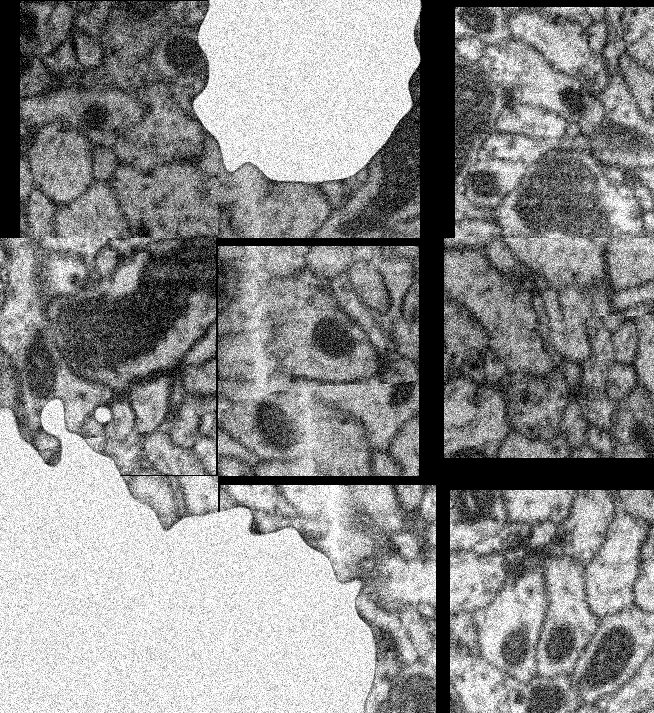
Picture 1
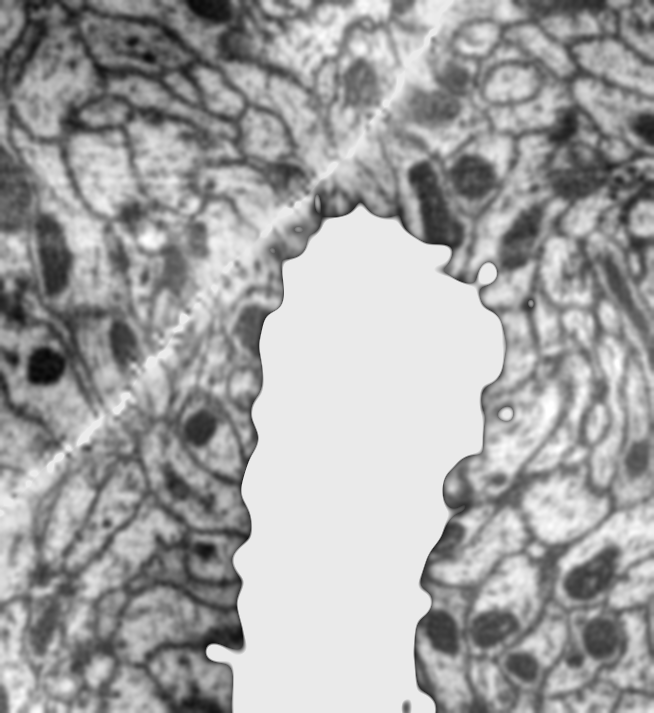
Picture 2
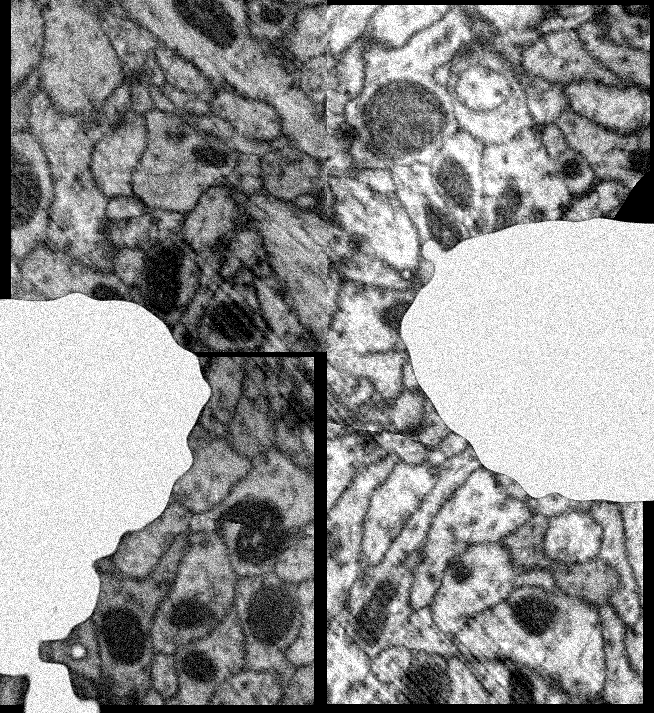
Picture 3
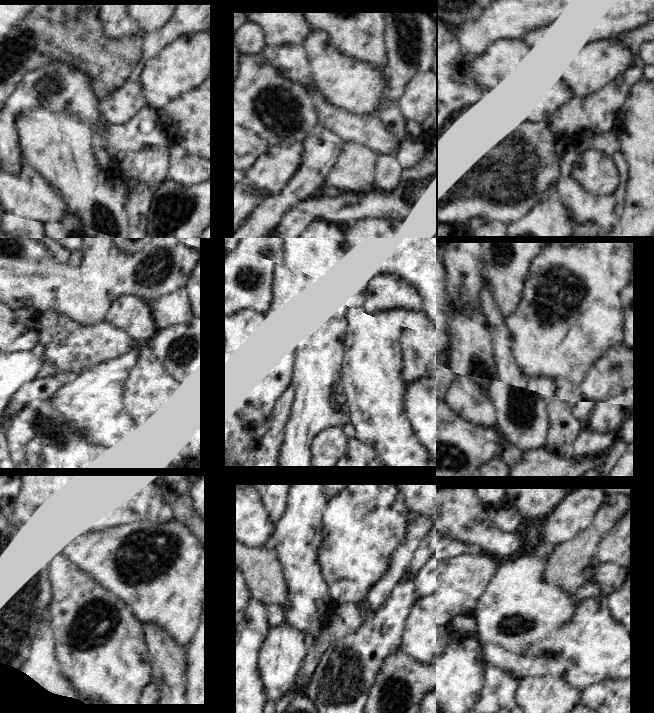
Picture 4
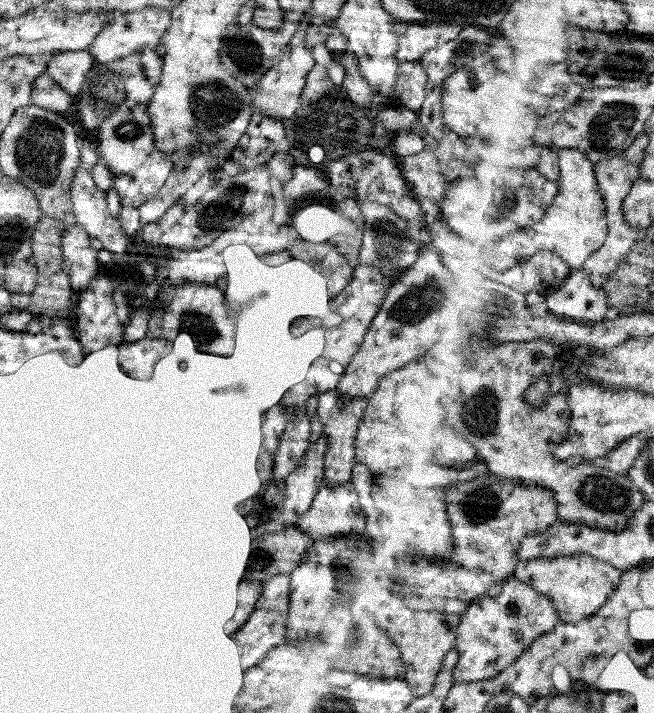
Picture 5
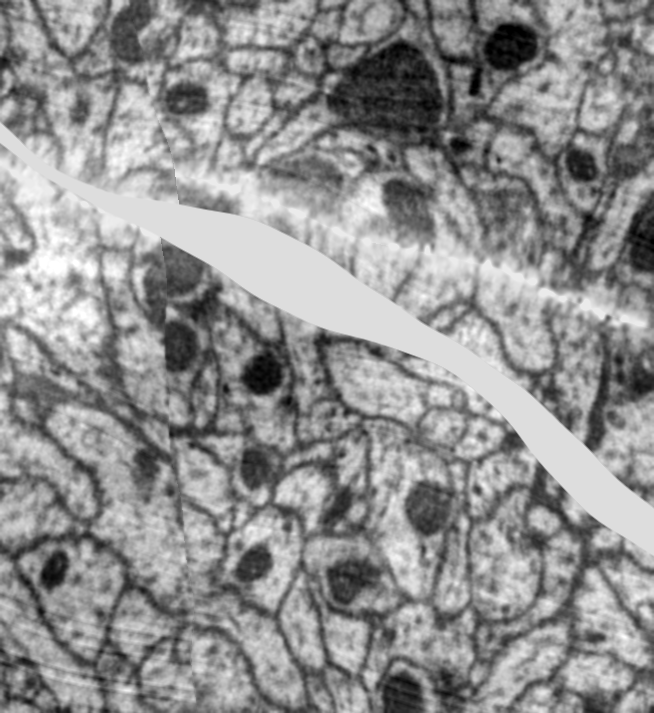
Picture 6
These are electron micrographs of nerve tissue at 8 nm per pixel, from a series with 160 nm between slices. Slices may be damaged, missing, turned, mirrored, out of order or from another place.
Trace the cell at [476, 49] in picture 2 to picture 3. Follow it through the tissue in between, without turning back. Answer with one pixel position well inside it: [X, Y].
[403, 115]

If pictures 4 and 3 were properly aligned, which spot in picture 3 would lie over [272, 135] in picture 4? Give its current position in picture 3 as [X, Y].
[209, 169]

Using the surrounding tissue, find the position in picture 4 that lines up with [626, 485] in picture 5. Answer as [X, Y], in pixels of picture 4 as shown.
[21, 235]

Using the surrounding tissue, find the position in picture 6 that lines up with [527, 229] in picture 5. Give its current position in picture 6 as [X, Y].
[174, 122]

